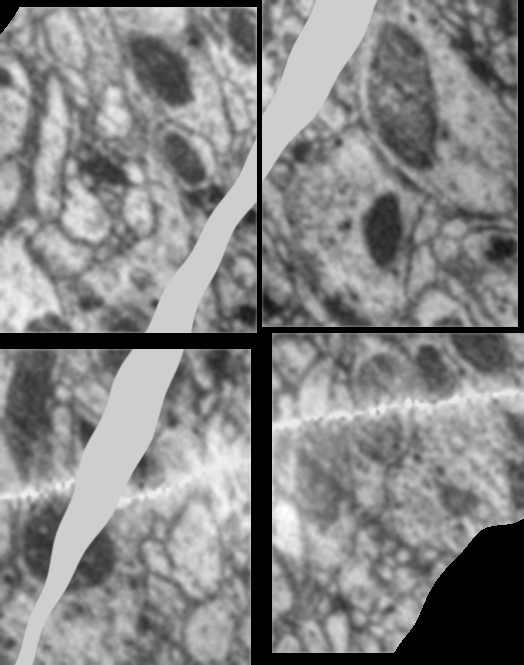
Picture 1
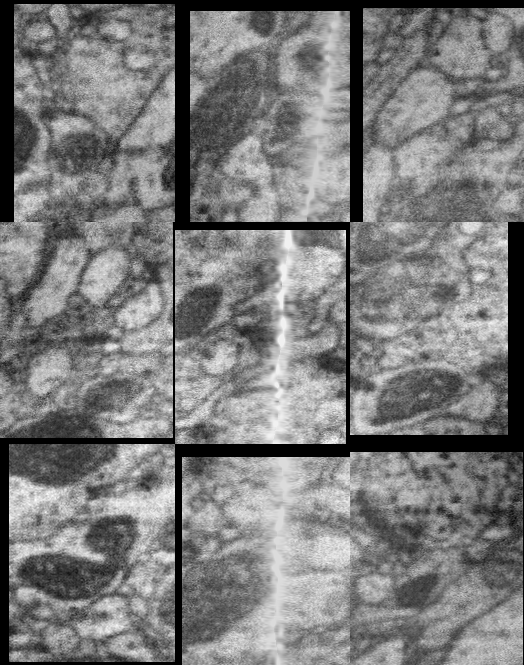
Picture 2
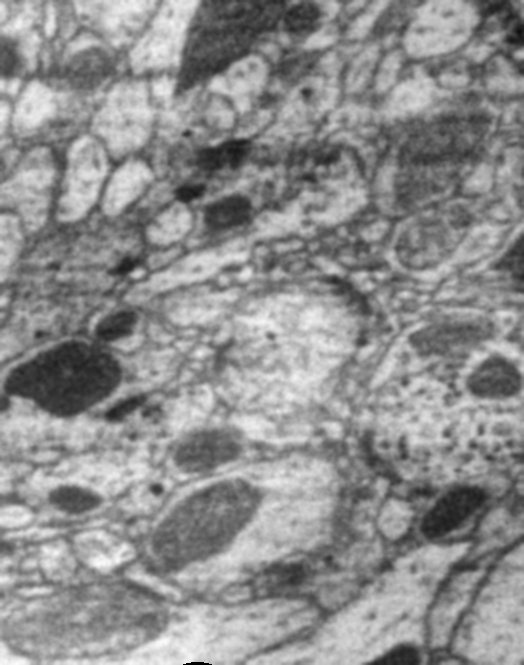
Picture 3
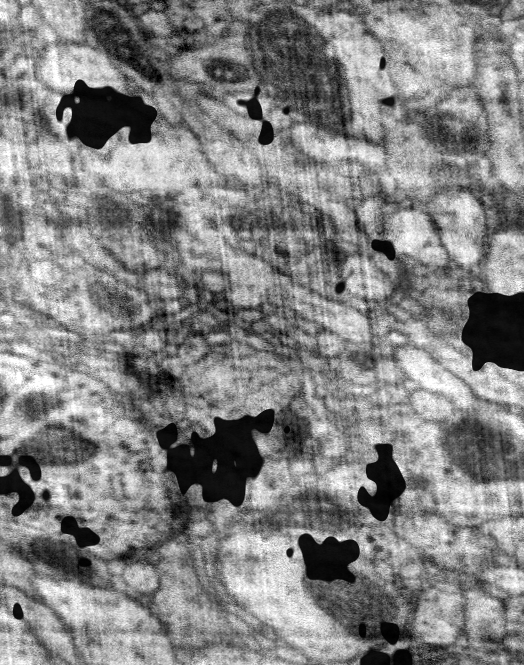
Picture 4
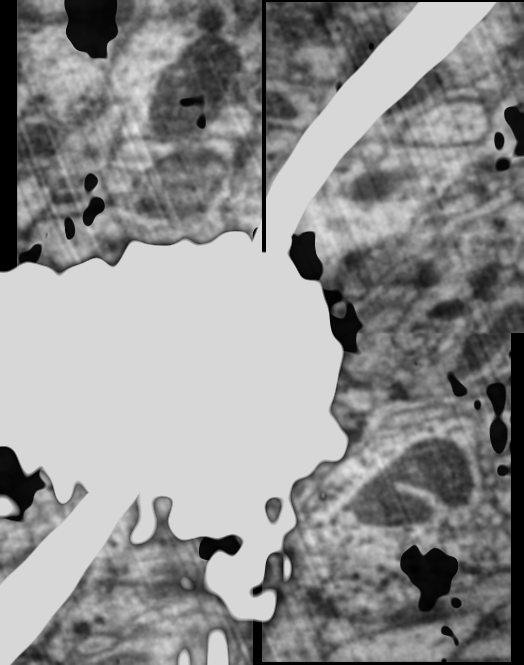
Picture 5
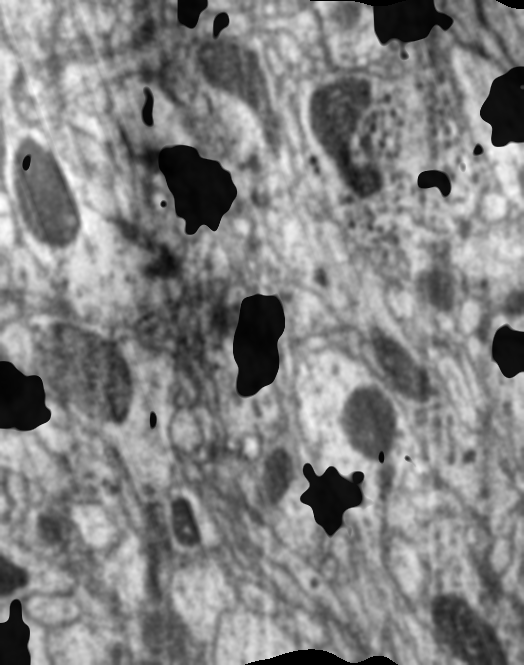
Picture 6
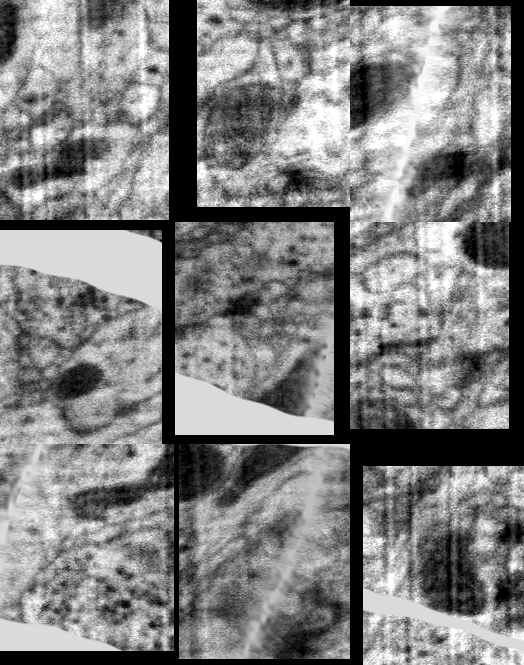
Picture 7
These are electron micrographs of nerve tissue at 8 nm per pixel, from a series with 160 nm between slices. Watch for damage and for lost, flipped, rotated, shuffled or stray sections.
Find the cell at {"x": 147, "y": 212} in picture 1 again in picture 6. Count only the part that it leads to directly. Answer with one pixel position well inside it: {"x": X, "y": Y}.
{"x": 186, "y": 434}

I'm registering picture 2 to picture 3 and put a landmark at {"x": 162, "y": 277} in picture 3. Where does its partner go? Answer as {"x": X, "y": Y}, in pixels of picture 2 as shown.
{"x": 141, "y": 346}

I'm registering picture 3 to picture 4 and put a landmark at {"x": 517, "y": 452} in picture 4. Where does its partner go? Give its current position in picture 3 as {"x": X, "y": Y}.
{"x": 23, "y": 383}

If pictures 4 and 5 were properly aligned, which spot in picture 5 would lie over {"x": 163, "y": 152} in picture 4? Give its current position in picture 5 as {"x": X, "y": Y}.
{"x": 345, "y": 214}

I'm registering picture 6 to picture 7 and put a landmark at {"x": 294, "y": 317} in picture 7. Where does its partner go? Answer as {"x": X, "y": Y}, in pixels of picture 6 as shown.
{"x": 272, "y": 290}

